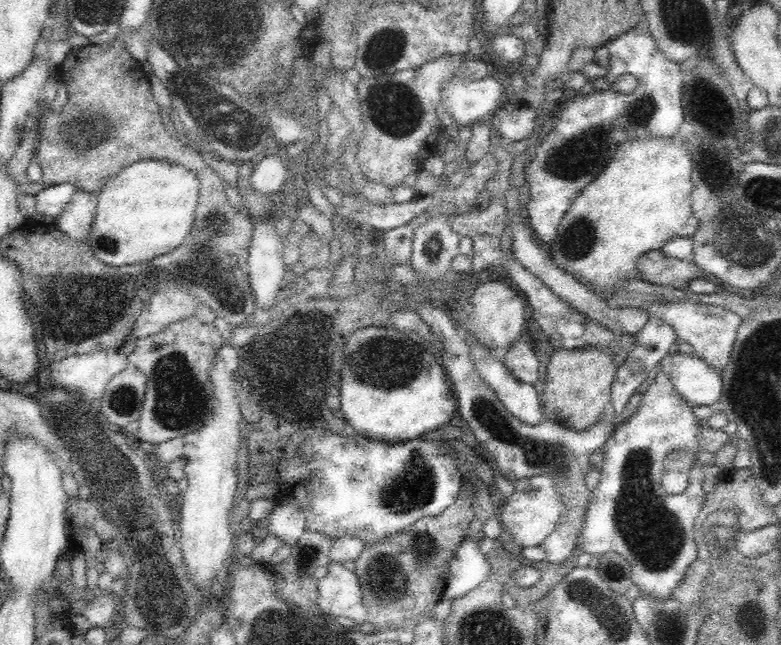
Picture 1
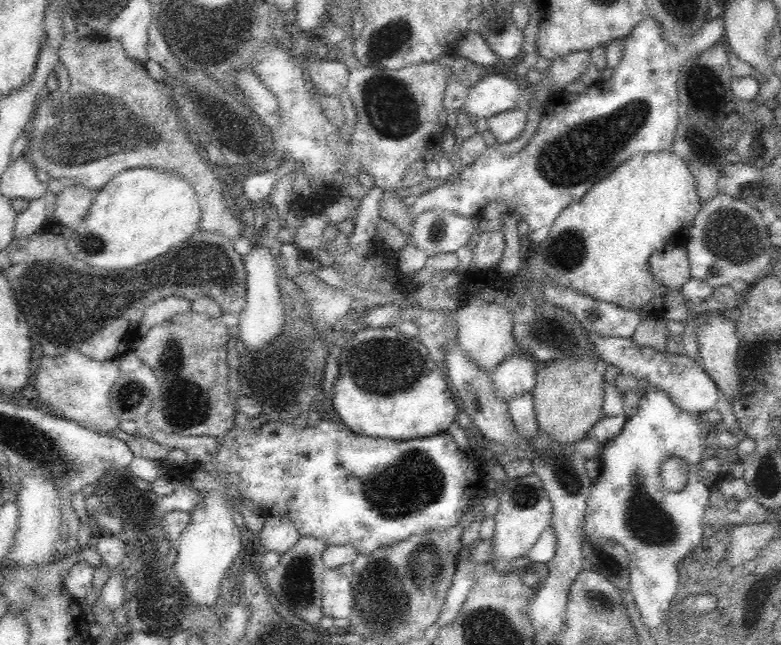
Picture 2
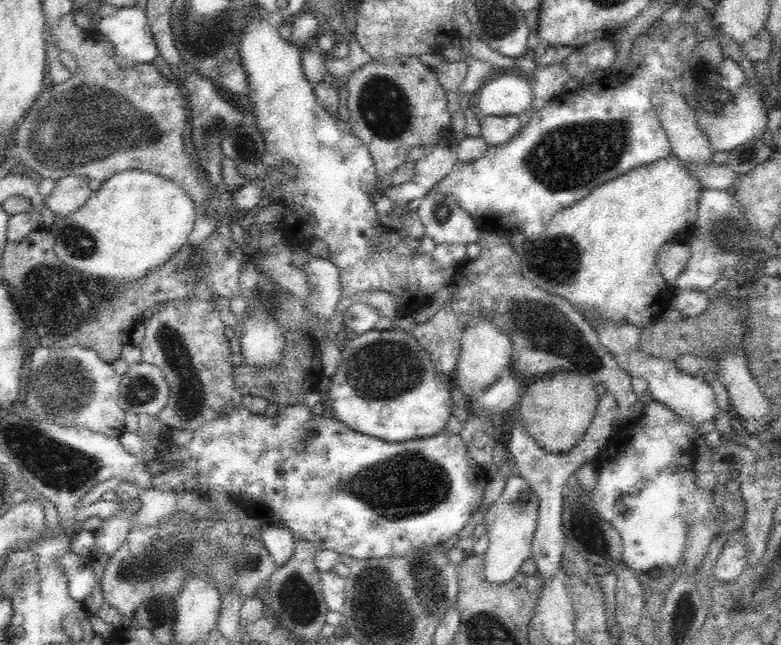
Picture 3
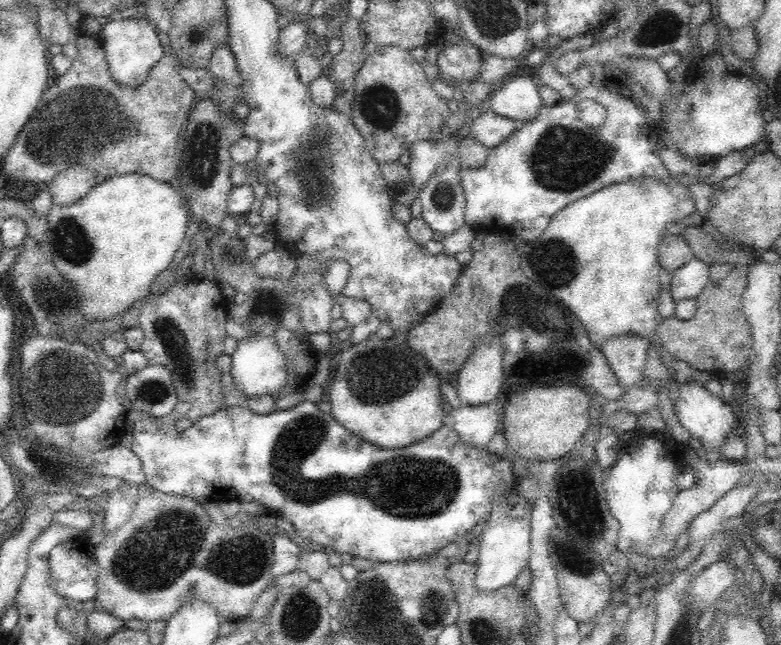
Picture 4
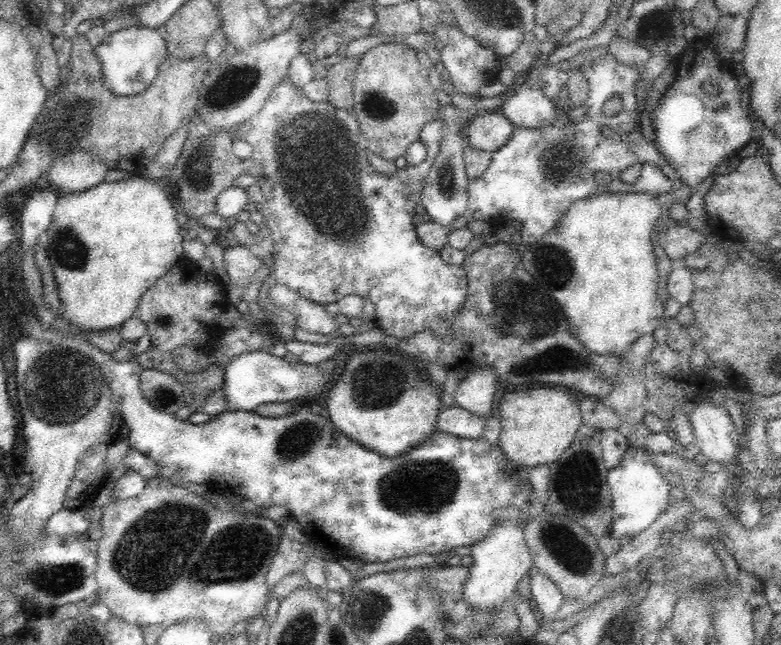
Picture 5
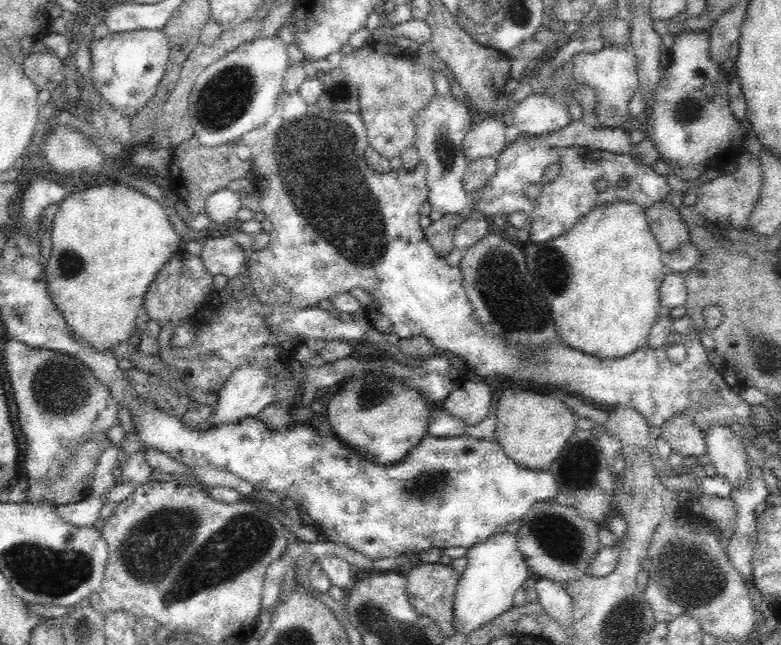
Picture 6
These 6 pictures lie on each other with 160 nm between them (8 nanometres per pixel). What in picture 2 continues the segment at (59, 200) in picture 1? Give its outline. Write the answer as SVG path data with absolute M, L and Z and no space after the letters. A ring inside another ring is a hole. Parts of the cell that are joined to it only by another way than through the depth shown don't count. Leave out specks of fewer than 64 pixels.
M51 192L44 194L44 198L29 202L29 208L17 214L17 222L14 226L14 238L25 237L38 231L46 222L50 214L49 206L57 200L57 196Z

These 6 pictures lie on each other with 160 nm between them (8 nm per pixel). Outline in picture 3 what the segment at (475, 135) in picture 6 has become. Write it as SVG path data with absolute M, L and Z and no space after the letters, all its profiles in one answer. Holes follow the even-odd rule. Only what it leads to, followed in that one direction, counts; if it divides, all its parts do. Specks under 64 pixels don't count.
M518 115L482 116L479 120L480 136L488 146L506 144L520 130Z

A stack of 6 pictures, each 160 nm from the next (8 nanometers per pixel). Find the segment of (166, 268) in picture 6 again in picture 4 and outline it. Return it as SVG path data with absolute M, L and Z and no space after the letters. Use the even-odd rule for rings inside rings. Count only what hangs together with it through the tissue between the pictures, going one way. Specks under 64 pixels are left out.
M184 277L183 280L171 280L163 288L151 291L148 296L140 299L139 328L144 332L144 340L140 346L149 365L162 365L171 372L171 381L177 392L177 403L171 412L175 420L187 418L192 422L200 420L203 416L226 408L222 385L220 385L221 372L216 367L216 358L224 352L224 324L228 314L228 300L223 295L223 289L218 288L213 277Z

